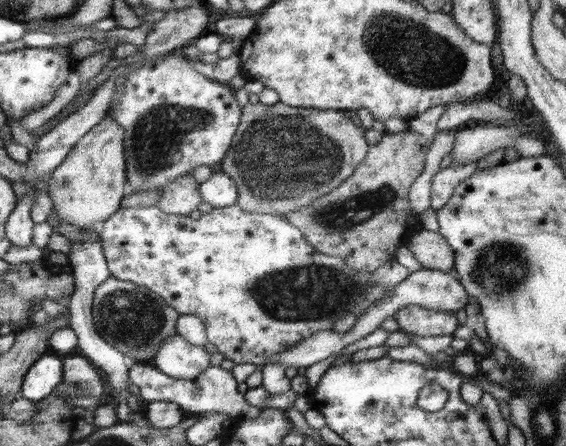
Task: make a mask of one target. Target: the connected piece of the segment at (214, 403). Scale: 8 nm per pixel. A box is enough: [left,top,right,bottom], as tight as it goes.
[128,361,262,419]

